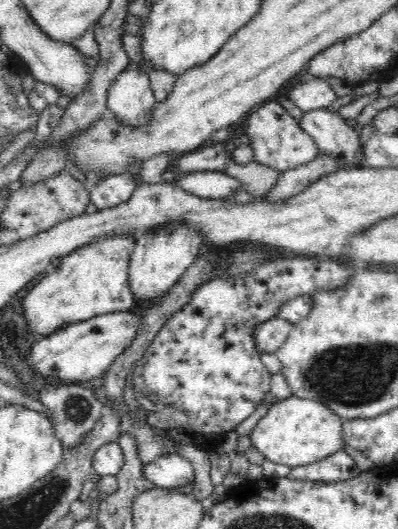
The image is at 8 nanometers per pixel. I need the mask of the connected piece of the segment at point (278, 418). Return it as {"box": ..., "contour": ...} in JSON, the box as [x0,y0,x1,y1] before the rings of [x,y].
{"box":[251,396,344,468],"contour":[[[291,396],[277,400],[258,420],[251,432],[251,444],[268,460],[290,468],[306,466],[332,456],[343,446],[344,420],[321,402]]]}

